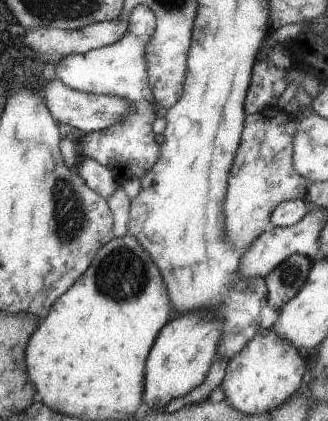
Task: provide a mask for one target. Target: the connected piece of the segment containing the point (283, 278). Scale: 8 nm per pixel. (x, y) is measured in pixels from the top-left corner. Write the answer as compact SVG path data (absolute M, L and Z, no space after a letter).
M291 255L281 262L264 279L267 287L268 304L278 310L292 299L305 284L312 261L303 255Z

